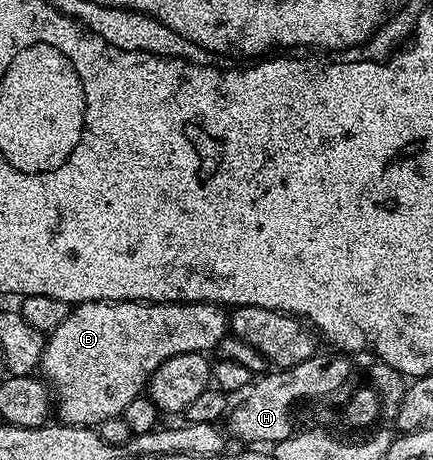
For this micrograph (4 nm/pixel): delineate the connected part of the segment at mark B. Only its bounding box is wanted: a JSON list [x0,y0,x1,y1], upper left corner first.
[39,301,229,428]

